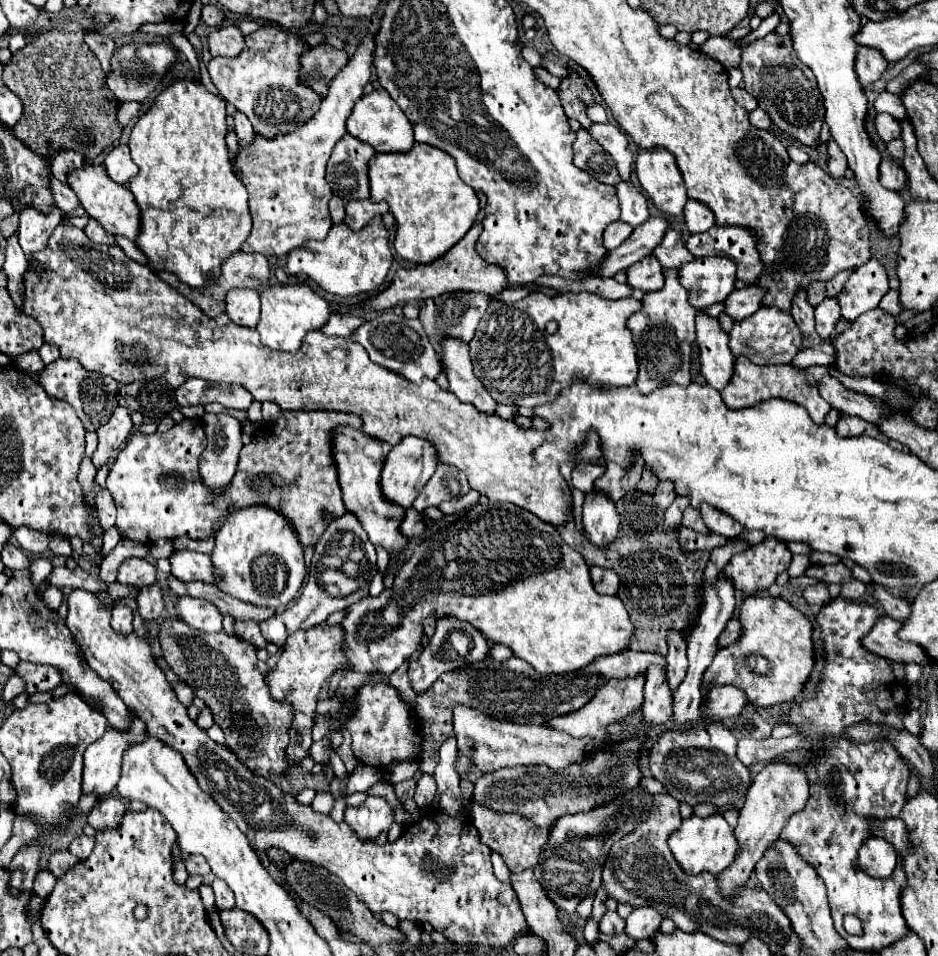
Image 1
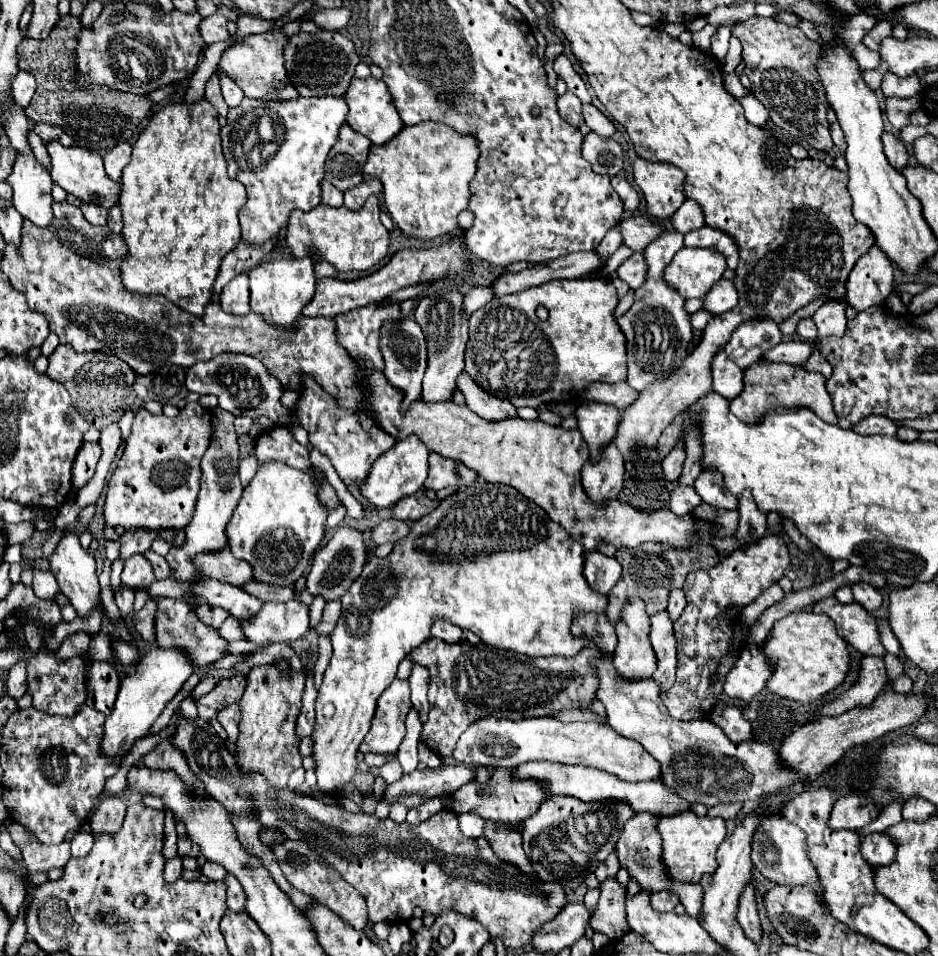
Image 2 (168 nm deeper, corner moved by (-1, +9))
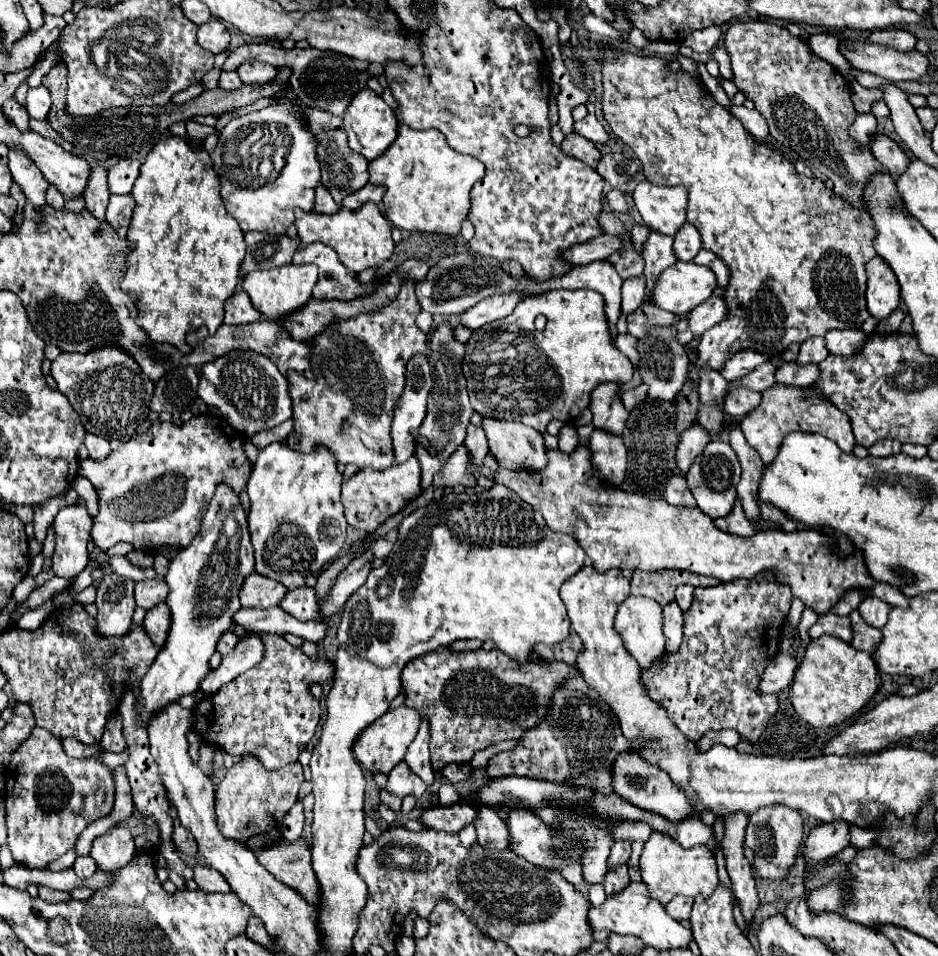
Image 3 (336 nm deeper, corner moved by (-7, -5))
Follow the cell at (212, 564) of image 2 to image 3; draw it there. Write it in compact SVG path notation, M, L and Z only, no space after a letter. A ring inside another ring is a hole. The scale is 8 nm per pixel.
M252 573L246 577L244 587L240 591L240 601L244 607L276 607L286 595L286 587L264 577Z

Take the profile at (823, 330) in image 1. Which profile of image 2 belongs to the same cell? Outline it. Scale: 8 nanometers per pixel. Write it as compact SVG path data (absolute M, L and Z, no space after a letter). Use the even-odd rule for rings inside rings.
M826 301L814 315L814 323L818 327L818 341L828 335L844 335L846 331L846 315L844 315L846 303L842 301Z

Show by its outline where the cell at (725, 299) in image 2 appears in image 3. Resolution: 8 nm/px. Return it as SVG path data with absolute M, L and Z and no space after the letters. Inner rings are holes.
M712 295L710 299L706 299L704 303L696 305L690 313L688 313L688 329L700 337L706 329L714 327L716 323L720 323L726 315L726 303L722 297Z

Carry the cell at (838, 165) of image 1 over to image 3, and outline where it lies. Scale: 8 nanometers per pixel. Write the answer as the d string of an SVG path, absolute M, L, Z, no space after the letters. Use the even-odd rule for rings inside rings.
M862 113L862 115L856 115L856 121L850 127L850 135L862 145L870 145L870 139L876 133L876 129L878 129L876 117L872 113Z

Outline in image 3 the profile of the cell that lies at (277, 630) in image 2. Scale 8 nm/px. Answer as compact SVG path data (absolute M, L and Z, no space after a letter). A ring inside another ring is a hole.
M248 635L240 639L236 649L230 655L222 657L222 663L216 669L208 671L208 677L204 677L204 683L200 683L200 691L204 691L206 695L216 693L222 685L234 681L238 675L260 663L262 655L264 655L264 645L260 637Z

